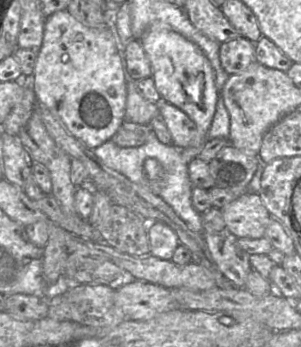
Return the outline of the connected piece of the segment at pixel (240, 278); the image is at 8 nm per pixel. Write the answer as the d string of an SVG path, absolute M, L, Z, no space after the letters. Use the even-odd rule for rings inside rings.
M203 233L211 259L221 275L236 287L244 287L252 267L250 254L243 251L229 233Z

